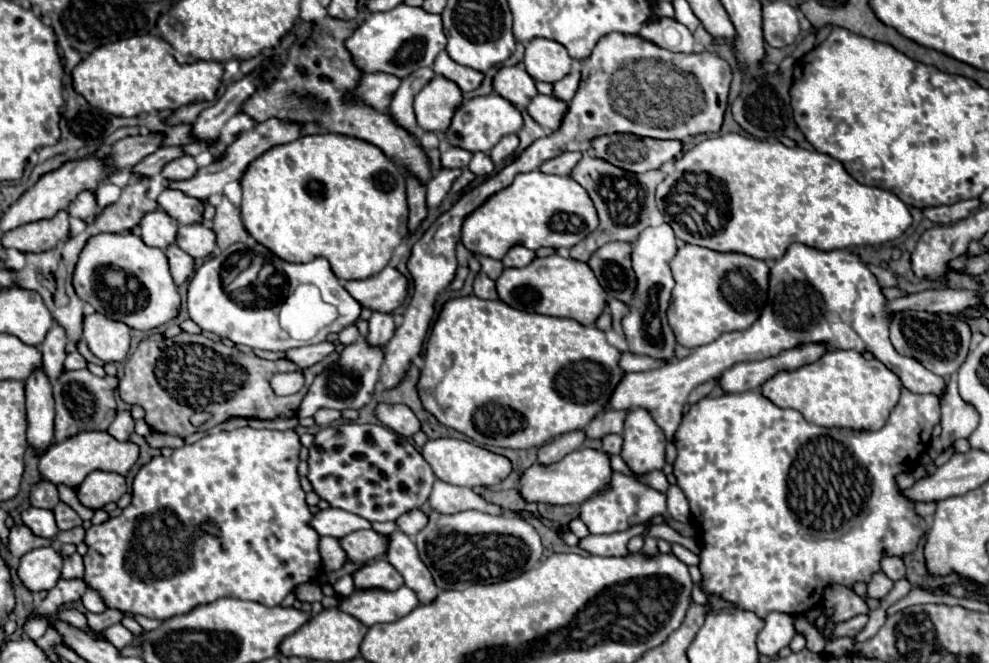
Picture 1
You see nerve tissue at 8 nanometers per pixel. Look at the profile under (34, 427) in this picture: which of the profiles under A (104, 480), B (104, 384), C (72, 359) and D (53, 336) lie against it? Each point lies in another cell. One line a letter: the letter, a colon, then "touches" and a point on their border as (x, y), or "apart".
A: apart
B: touches (54, 409)
C: apart
D: touches (46, 372)

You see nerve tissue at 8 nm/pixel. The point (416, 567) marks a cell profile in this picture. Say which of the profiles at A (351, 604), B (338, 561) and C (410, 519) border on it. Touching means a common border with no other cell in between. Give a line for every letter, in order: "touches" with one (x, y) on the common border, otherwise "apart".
A: touches (413, 591)
B: apart
C: touches (406, 534)

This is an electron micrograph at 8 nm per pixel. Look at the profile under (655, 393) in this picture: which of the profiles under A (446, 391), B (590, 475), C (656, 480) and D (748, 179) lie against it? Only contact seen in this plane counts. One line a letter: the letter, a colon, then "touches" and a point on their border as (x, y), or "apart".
A: touches (612, 391)
B: apart
C: apart
D: touches (811, 247)

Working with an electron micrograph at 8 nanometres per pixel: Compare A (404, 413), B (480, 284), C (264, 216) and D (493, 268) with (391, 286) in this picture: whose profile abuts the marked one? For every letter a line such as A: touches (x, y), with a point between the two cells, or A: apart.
A: apart
B: apart
C: touches (369, 276)
D: apart

